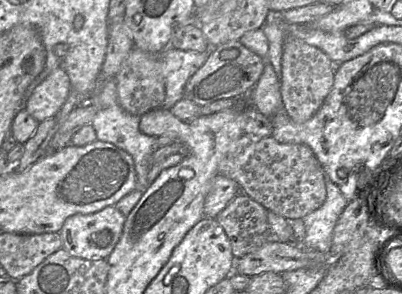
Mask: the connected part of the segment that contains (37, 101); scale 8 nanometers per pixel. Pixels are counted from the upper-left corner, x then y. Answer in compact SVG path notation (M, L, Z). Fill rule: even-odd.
M62 68L53 70L28 96L24 109L37 122L54 117L70 94L70 80Z

